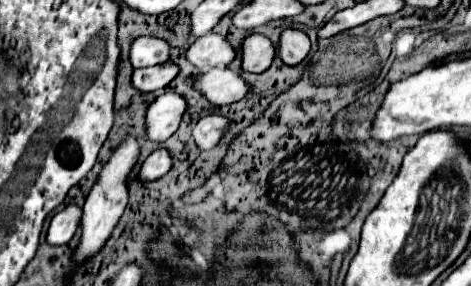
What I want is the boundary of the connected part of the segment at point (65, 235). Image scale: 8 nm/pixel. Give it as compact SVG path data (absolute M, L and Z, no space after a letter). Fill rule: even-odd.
M68 205L64 211L56 213L50 221L50 227L48 227L48 235L46 235L46 241L48 245L64 245L72 239L78 223L82 219L82 209L76 207L76 205Z

